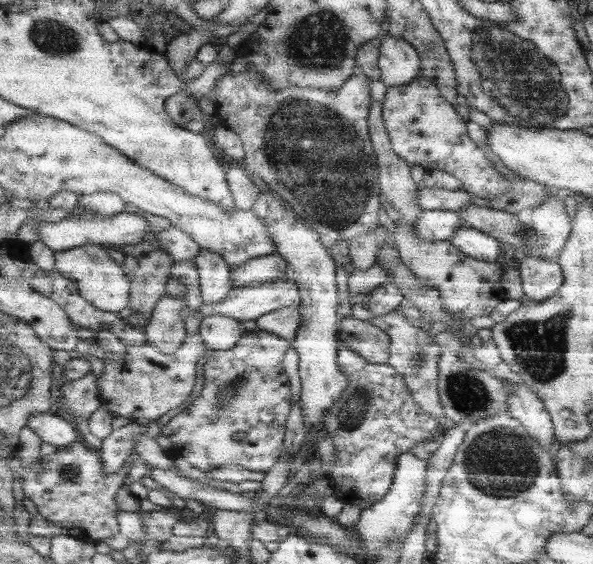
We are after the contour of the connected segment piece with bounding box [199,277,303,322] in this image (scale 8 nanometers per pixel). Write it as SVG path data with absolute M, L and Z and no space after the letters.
M282 277L266 284L235 288L222 304L204 303L199 311L203 318L224 315L246 322L283 308L300 309L302 303L299 284L292 277Z

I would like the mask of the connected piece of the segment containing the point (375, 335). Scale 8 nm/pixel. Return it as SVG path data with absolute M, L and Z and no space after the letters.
M352 315L341 320L340 340L372 364L386 364L389 359L389 336L368 321Z

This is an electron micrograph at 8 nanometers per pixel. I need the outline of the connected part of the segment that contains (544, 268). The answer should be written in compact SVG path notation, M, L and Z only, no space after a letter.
M524 256L516 266L521 276L523 295L538 304L550 298L562 286L564 277L556 261Z

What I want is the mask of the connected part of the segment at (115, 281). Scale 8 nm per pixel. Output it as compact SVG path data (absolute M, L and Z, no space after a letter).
M90 244L74 248L72 250L55 253L56 269L60 274L70 277L79 284L79 290L96 307L104 309L106 312L119 313L131 306L132 294L132 274L126 274L125 266L120 266L108 253L106 246L100 244Z

